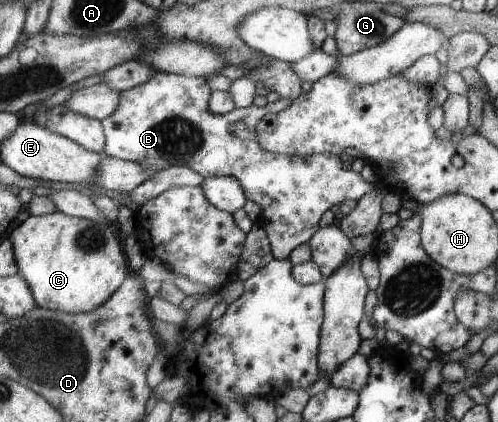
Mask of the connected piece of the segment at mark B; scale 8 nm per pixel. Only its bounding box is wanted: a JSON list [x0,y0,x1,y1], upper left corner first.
[102,73,375,259]

